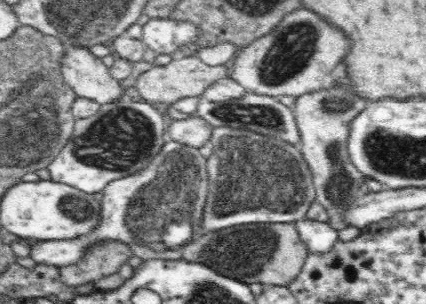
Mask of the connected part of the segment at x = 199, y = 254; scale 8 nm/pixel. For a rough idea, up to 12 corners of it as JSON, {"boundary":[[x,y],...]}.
{"boundary":[[293,223],[207,233],[183,259],[289,286],[308,256]]}

